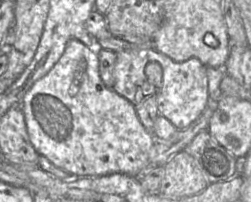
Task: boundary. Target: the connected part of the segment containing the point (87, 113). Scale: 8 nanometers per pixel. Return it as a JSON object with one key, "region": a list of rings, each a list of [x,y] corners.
{"region":[[[77,39],[66,44],[58,62],[32,85],[18,106],[24,114],[28,136],[37,153],[73,175],[96,177],[123,173],[139,178],[149,167],[149,152],[155,143],[153,133],[138,119],[136,107],[104,84],[98,54]]]}

